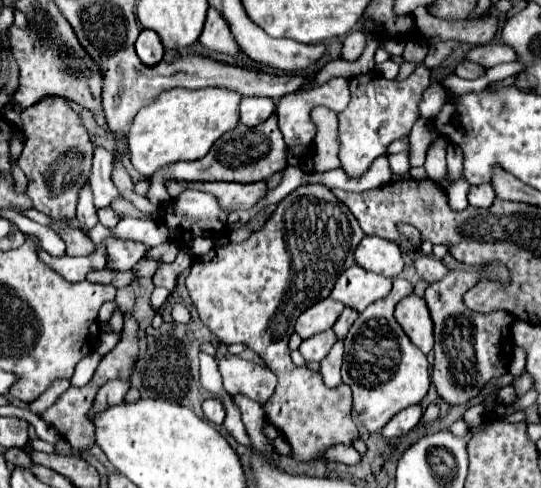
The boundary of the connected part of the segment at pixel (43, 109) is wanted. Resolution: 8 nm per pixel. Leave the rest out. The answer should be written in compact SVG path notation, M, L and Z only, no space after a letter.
M43 97L21 113L21 123L27 141L19 157L19 167L29 179L27 195L33 201L33 209L49 215L55 221L51 229L67 243L67 255L93 253L93 243L69 223L69 219L75 217L79 189L83 189L83 185L89 181L93 159L93 143L83 119L71 109L69 99Z

